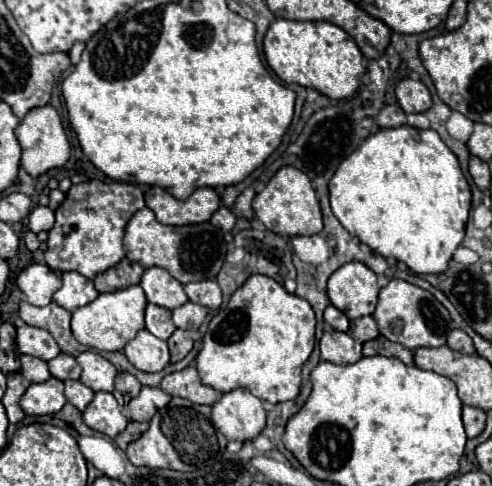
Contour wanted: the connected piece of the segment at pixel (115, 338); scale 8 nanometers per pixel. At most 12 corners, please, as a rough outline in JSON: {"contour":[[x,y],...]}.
{"contour":[[140,285],[72,313],[72,333],[98,351],[122,351],[144,329]]}

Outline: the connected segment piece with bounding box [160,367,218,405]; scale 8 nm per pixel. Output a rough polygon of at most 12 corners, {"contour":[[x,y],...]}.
{"contour":[[194,367],[166,375],[160,387],[172,397],[214,405],[218,393]]}

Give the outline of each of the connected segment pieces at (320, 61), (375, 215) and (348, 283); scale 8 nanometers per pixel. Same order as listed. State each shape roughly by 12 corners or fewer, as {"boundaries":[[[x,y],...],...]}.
{"boundaries":[[[276,19],[264,55],[284,83],[350,97],[354,39],[328,21]],[[380,129],[330,181],[382,257],[442,273],[472,207],[434,129]],[[350,261],[328,279],[328,297],[348,319],[372,315],[376,273]]]}

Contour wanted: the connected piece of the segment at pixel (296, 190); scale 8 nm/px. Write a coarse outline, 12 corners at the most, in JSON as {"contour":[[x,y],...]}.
{"contour":[[282,167],[252,201],[276,235],[316,235],[310,179]]}

